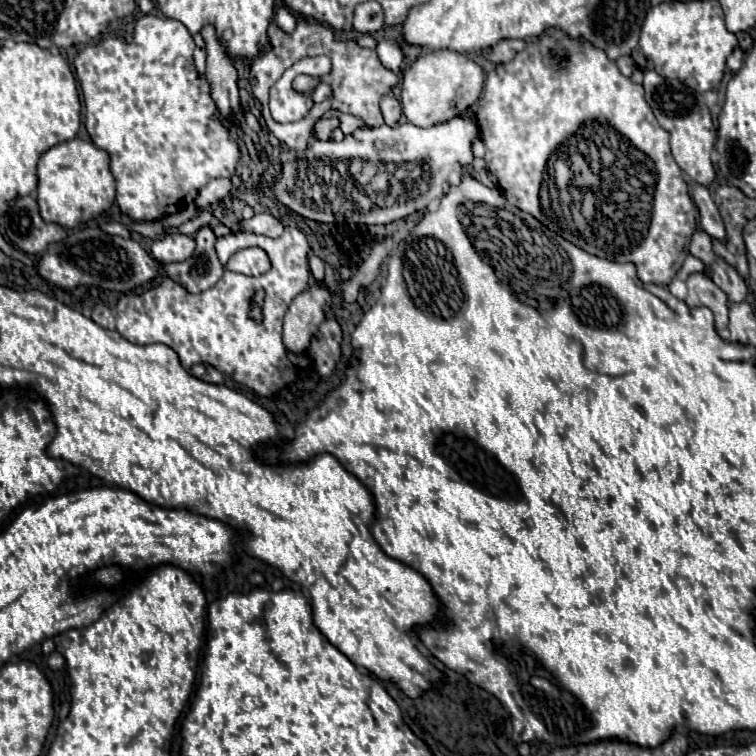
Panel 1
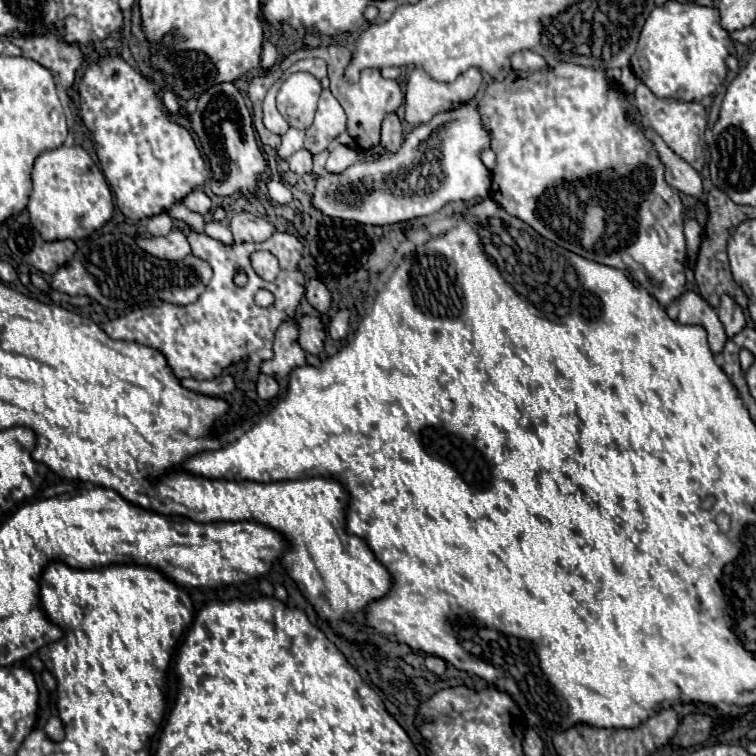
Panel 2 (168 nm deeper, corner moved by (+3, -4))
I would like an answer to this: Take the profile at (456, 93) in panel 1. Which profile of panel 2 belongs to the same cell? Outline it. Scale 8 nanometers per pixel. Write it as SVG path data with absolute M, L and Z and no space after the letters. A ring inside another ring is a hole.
M415 68L411 72L411 76L407 80L407 88L405 88L405 120L413 126L425 124L439 112L449 112L449 110L459 108L461 104L471 102L475 98L475 94L479 92L479 88L481 88L481 72L477 68L469 68L455 82L437 82L425 70Z

